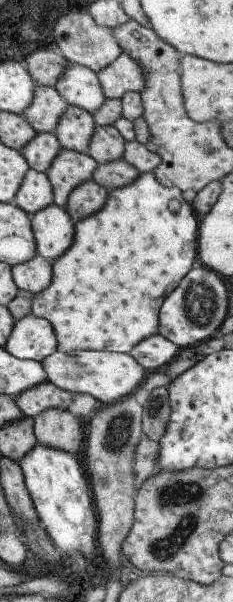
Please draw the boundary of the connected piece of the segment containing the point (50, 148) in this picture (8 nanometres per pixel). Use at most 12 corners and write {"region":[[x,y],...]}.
{"region":[[35,132],[18,149],[29,168],[46,173],[61,145]]}

